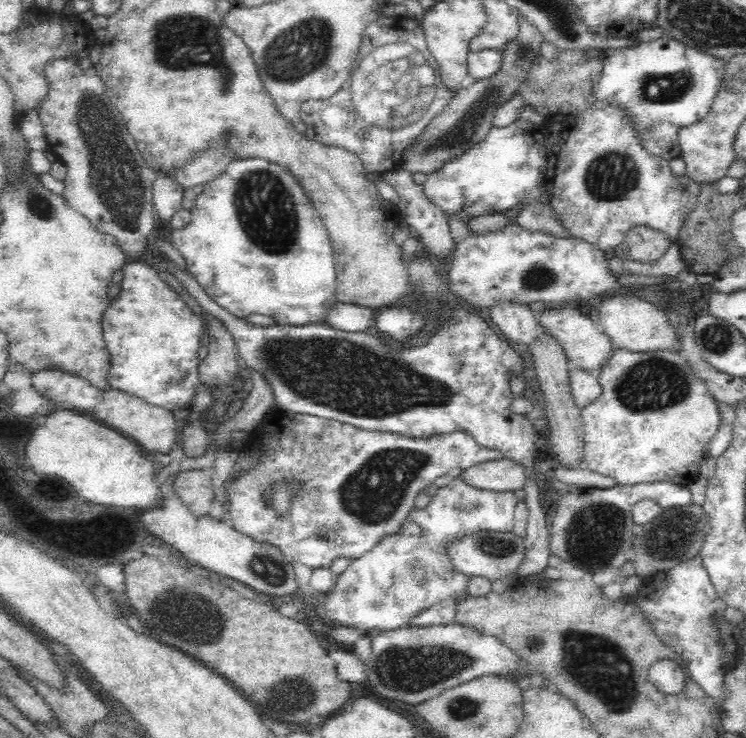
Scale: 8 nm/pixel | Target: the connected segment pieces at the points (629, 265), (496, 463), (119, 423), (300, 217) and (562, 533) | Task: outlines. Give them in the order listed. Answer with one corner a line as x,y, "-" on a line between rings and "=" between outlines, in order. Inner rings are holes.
674,242
674,246
668,248
668,252
656,262
656,264
644,264
636,260
610,260
610,272
612,274
644,274
644,276
672,276
678,278
680,272
688,270
680,246
=
490,458
488,462
480,462
466,470
458,470
456,476
460,476
460,480
464,480
468,486
494,492
516,492
520,488
524,490
526,484
526,470
518,462
506,458
=
106,390
104,392
104,400
94,408
92,418
100,424
110,426
112,430
118,430
120,434
124,434
126,438
136,440
140,446
144,446
146,450
152,452
160,452
160,454
170,454
174,440
178,440
178,428
176,428
176,418
170,410
160,408
160,406
152,406
142,398
124,394
122,390
=
238,158
238,160
230,162
224,172
220,172
214,180
204,184
204,192
196,198
196,206
192,208
190,224
180,230
166,230
164,234
172,242
172,246
176,250
180,250
180,254
186,260
188,272
198,280
198,284
208,292
208,296
216,304
226,308
230,314
234,314
236,318
248,318
250,314
264,314
264,316
272,316
276,320
276,324
290,324
290,326
304,326
310,322
324,324
326,310
338,302
334,296
336,294
336,268
334,268
334,252
332,252
332,244
330,244
330,234
328,234
324,222
320,220
320,216
316,214
316,210
312,206
312,198
306,196
302,184
292,176
292,172
286,166
280,166
276,162
268,162
264,158
248,158
248,160
=
644,482
622,486
616,484
612,488
578,488
570,490
564,498
560,498
558,510
554,510
554,522
550,522
550,554
560,556
564,562
570,562
574,568
582,568
592,576
596,572
604,572
608,568
624,568
628,566
626,554
634,548
634,504
640,500
654,500
664,510
676,506
690,506
692,494
688,484
680,486
676,482

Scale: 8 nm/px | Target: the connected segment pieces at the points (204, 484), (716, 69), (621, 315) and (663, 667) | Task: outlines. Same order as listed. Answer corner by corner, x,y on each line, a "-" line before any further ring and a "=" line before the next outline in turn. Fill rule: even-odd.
180,470
172,480
172,488
196,518
208,514
210,504
214,502
214,488
210,476
202,470
=
668,36
632,48
606,48
598,58
602,60
602,76
594,84
594,100
622,108
642,148
668,162
682,156
678,132
708,116
728,64
724,58
700,52
=
608,296
600,310
600,322
604,326
604,334
612,340
616,350
628,352
656,352
656,350
670,350
680,352
680,334
674,324
670,324
668,316
658,310
654,304
638,300
636,296
=
656,660
650,666
648,678
658,692
674,694
674,696
684,692
686,684
688,684
688,678
684,676
682,668
674,660

